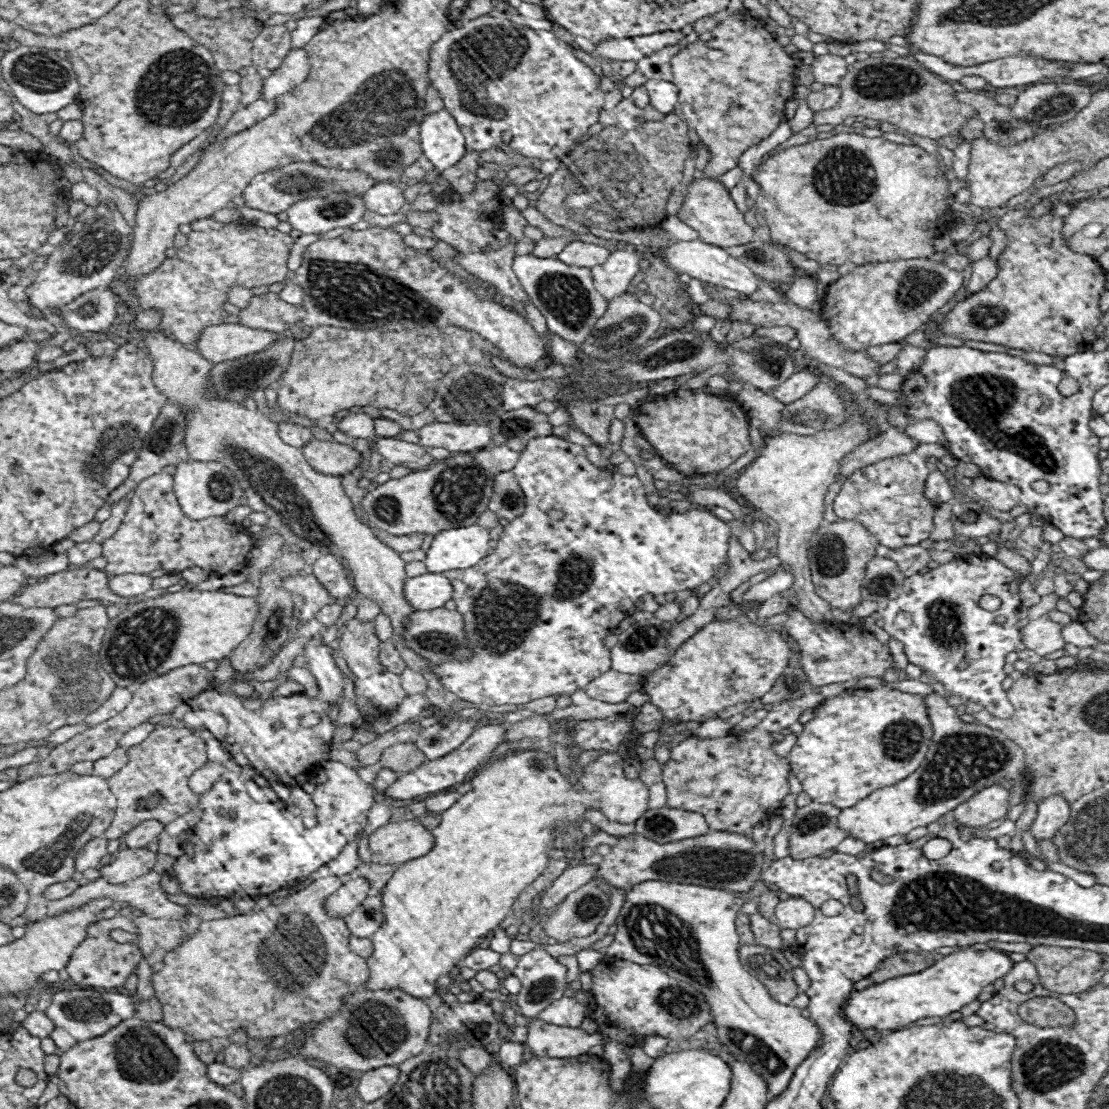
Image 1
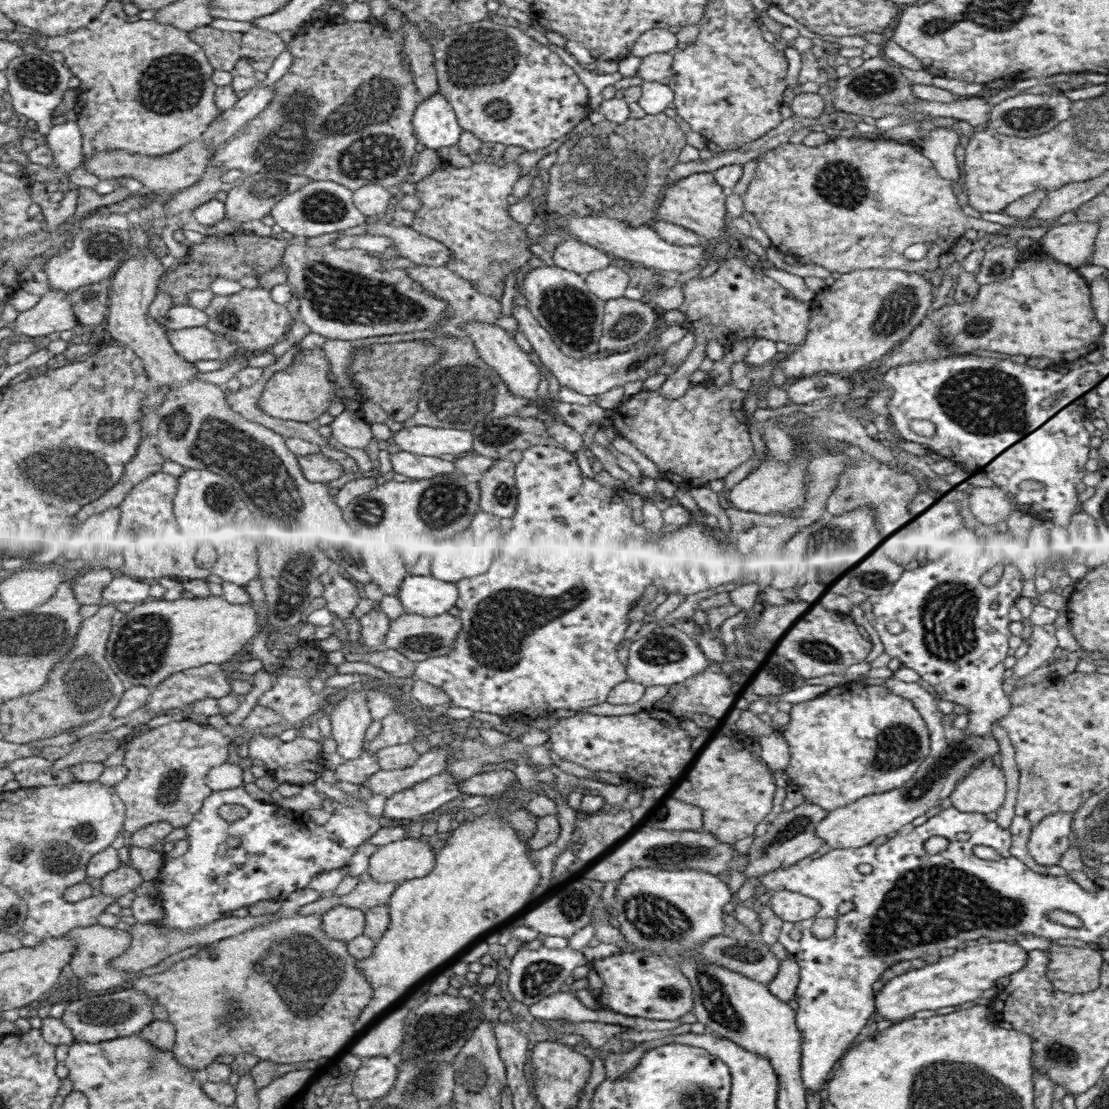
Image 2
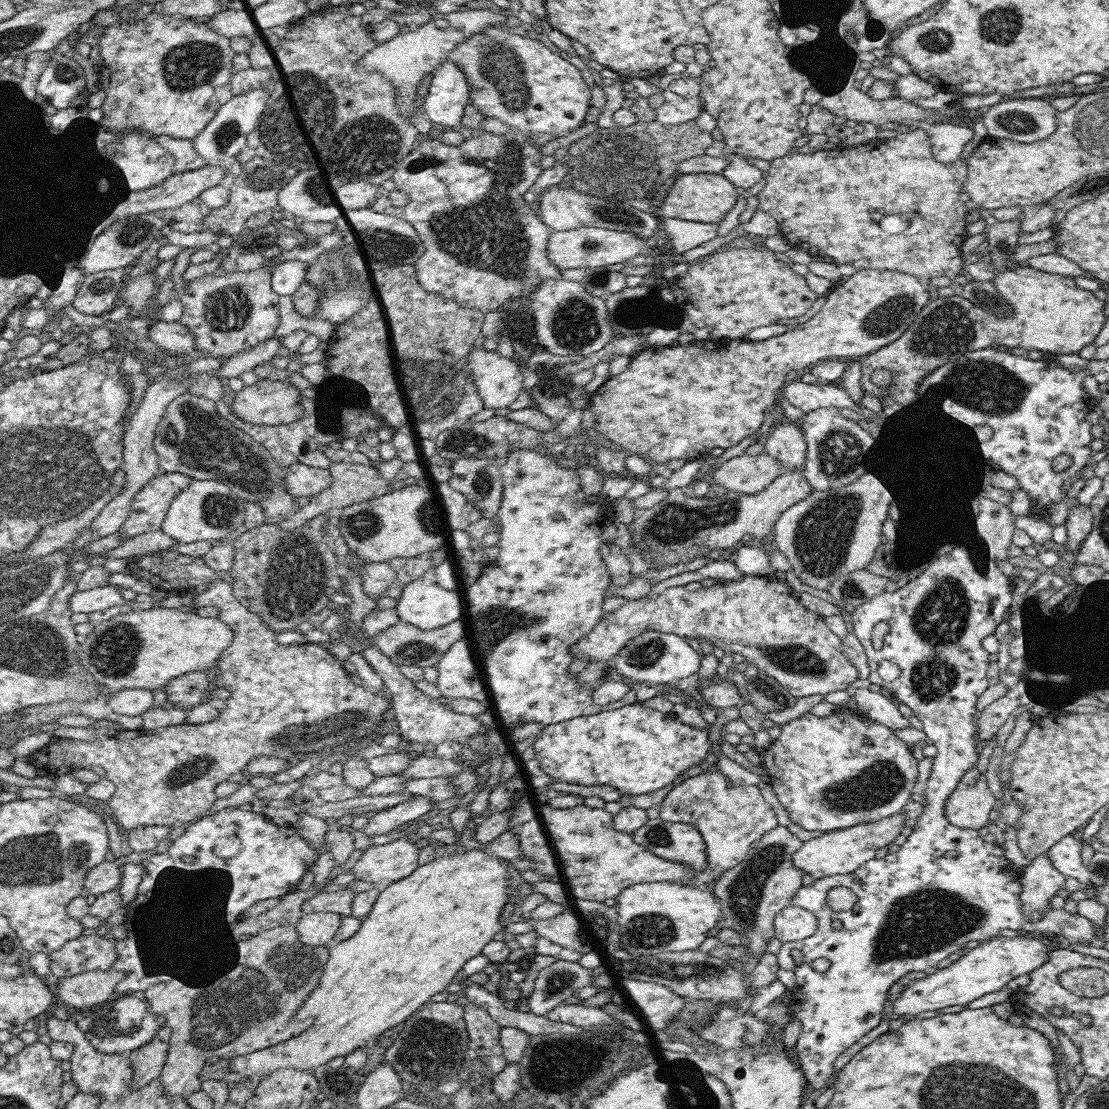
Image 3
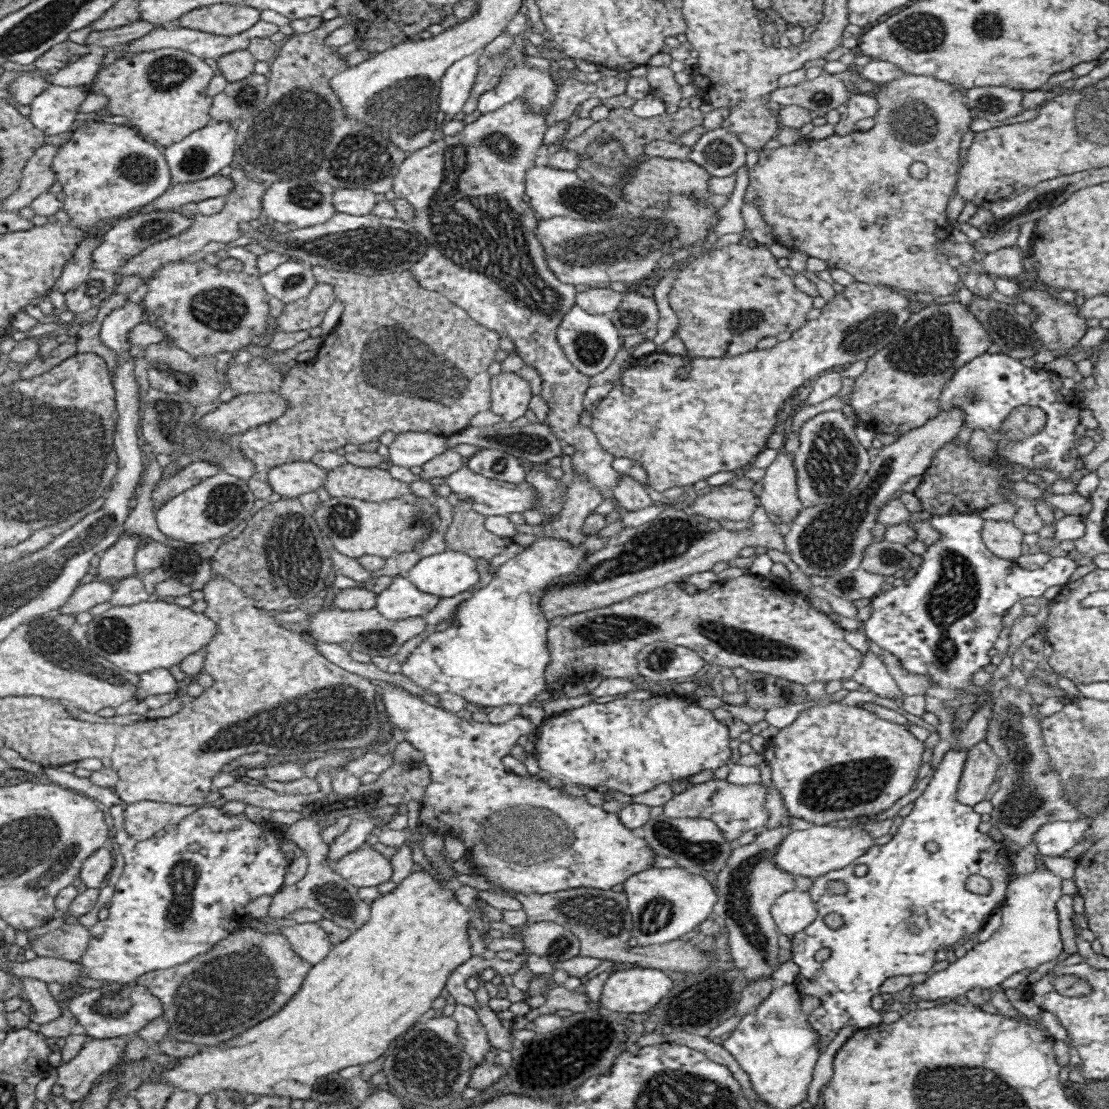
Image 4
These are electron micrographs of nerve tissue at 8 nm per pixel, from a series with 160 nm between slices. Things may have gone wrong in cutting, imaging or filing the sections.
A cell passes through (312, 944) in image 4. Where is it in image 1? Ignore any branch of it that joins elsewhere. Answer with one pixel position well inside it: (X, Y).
(340, 903)

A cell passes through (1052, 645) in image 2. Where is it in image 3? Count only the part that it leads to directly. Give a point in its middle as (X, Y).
(996, 713)

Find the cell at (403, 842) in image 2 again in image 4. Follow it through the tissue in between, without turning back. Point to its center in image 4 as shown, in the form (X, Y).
(363, 868)

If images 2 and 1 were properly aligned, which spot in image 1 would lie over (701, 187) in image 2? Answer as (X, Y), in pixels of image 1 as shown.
(704, 185)

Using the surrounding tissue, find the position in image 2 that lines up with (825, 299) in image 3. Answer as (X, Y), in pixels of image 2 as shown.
(813, 311)

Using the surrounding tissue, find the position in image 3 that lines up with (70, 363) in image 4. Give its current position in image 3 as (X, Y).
(70, 364)

